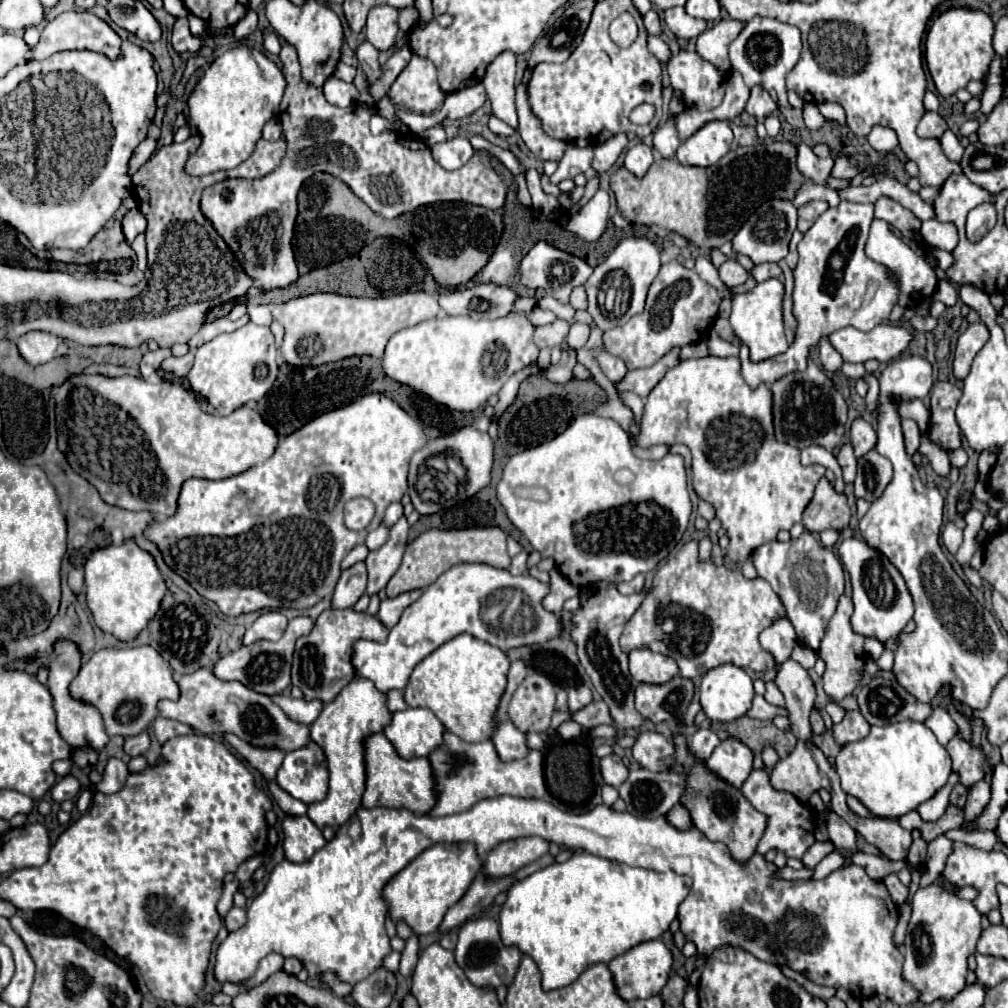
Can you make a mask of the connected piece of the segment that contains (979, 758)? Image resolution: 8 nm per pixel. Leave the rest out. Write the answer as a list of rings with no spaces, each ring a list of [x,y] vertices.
[[[956,734],[956,738],[948,742],[946,750],[952,758],[952,772],[958,774],[960,784],[964,784],[966,788],[984,780],[992,770],[984,746],[976,744],[974,736],[962,738],[962,734]]]

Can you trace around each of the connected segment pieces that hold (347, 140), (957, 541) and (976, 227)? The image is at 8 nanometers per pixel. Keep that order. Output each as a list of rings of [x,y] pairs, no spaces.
[[[282,44],[280,60],[288,82],[280,106],[280,122],[288,144],[282,164],[258,180],[228,178],[224,182],[216,182],[202,192],[200,200],[202,214],[232,250],[254,288],[284,288],[298,278],[290,246],[298,216],[296,196],[302,182],[318,170],[332,172],[332,176],[340,178],[360,200],[384,218],[396,218],[418,206],[434,202],[470,202],[492,210],[500,210],[504,206],[506,186],[492,166],[478,154],[474,154],[462,168],[448,172],[436,164],[430,148],[420,137],[395,130],[384,130],[374,136],[368,128],[372,118],[370,108],[360,104],[348,108],[332,106],[324,98],[322,90],[304,84],[292,44]]]
[[[948,522],[942,530],[942,542],[950,554],[956,554],[960,544],[962,544],[962,530],[958,530],[952,522]]]
[[[984,202],[976,208],[970,210],[968,214],[968,222],[966,222],[966,234],[968,240],[976,242],[982,238],[982,234],[986,234],[988,230],[992,230],[996,224],[996,208],[992,202]]]

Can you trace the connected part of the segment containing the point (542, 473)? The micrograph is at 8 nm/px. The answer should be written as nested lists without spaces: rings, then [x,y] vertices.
[[[582,414],[554,440],[548,440],[540,446],[534,446],[534,448],[528,448],[528,450],[522,450],[522,452],[514,454],[508,460],[508,464],[504,466],[502,480],[496,486],[496,496],[498,496],[500,504],[506,508],[510,522],[528,538],[532,548],[536,548],[542,554],[542,558],[548,558],[548,556],[554,558],[556,568],[570,580],[572,586],[582,590],[582,588],[598,586],[602,582],[632,580],[636,574],[646,574],[646,572],[654,570],[658,566],[658,562],[668,556],[668,552],[680,542],[680,538],[682,538],[682,534],[688,526],[690,512],[692,512],[686,480],[688,478],[686,478],[686,470],[684,470],[684,460],[682,460],[680,454],[666,454],[660,460],[640,460],[638,456],[634,456],[634,452],[630,448],[628,434],[612,418],[602,418],[602,416],[596,416],[596,414]]]

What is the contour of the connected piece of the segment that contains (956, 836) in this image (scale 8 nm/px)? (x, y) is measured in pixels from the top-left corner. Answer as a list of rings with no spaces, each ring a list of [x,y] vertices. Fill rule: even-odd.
[[[952,828],[948,832],[944,832],[946,838],[952,838],[956,842],[962,842],[966,846],[972,846],[972,848],[980,848],[980,850],[996,850],[998,848],[998,838],[994,836],[994,832],[986,830],[974,830],[974,832],[962,832],[958,828]]]

